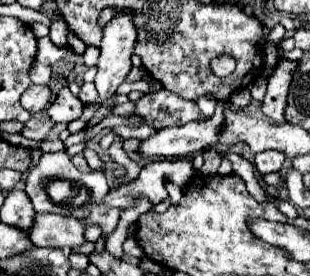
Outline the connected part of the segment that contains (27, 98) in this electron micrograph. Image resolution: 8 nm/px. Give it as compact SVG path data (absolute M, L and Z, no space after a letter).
M30 85L30 89L22 95L22 107L30 113L44 111L50 101L50 87L48 85Z

